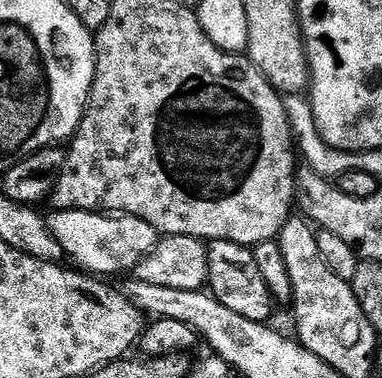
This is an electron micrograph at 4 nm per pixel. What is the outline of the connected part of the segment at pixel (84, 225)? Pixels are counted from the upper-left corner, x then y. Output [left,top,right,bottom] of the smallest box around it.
[47,210,159,278]

